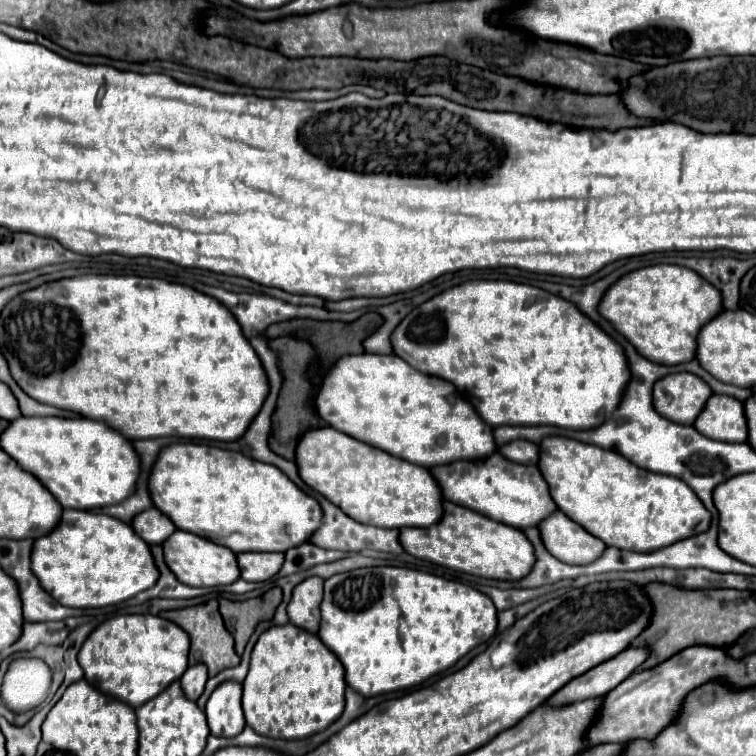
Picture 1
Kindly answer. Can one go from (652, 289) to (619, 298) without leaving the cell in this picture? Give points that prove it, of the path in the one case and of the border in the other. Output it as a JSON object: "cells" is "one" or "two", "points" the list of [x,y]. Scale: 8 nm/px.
{"cells":"one","points":[[630,280]]}

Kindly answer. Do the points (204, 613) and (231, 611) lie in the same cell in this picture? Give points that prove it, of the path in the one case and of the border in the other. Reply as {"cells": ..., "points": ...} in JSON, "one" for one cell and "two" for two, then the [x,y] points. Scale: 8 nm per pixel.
{"cells":"two","points":[[218,603],[218,609],[223,617],[224,625],[233,635],[235,652],[241,657]]}

